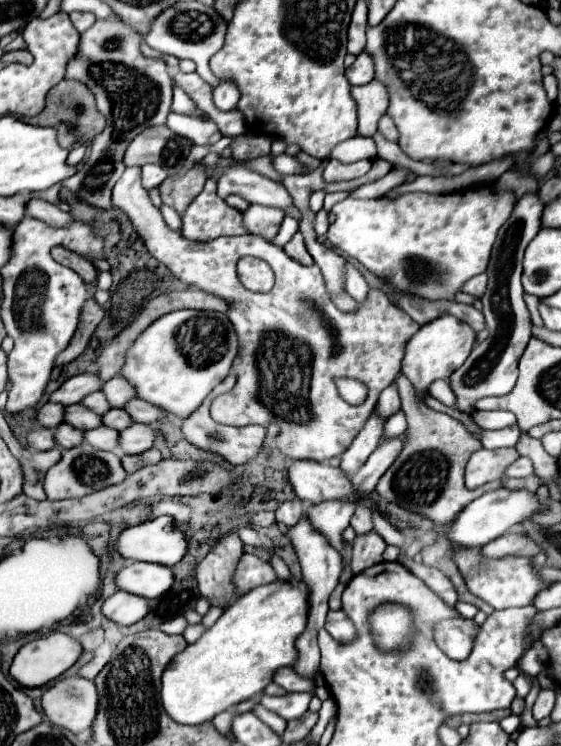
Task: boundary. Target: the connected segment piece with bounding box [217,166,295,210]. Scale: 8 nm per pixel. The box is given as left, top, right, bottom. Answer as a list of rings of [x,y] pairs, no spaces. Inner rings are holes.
[[[231,166],[221,178],[219,178],[219,194],[221,198],[227,198],[229,194],[239,194],[251,204],[263,204],[263,206],[275,206],[281,210],[287,210],[293,204],[293,198],[285,190],[283,184],[265,178],[257,172],[251,172],[243,166]]]

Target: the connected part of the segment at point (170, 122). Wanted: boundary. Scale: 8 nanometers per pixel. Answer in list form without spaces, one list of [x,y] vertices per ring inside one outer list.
[[[171,112],[167,118],[167,126],[169,130],[173,130],[175,134],[181,134],[185,138],[189,138],[195,144],[203,144],[203,146],[211,146],[221,138],[221,132],[217,130],[217,124],[213,124],[211,120],[199,120],[199,118],[191,118],[185,114],[175,114]]]

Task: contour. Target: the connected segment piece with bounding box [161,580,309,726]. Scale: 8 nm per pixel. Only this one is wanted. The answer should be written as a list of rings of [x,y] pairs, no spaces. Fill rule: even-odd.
[[[271,582],[259,588],[253,588],[245,596],[241,596],[237,602],[233,602],[221,618],[195,642],[189,644],[181,654],[177,654],[169,666],[163,672],[163,688],[161,688],[161,700],[165,712],[177,722],[177,724],[189,724],[199,726],[205,722],[211,722],[217,714],[237,706],[243,700],[249,700],[263,692],[263,688],[271,682],[273,672],[281,666],[291,666],[297,658],[295,652],[295,638],[305,630],[307,622],[307,590],[301,590],[301,582]]]

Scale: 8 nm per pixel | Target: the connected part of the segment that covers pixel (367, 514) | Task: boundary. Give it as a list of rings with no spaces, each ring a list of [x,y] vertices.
[[[359,504],[355,508],[355,514],[351,518],[351,526],[357,534],[365,534],[369,530],[373,530],[373,522],[371,522],[371,510],[365,504]]]

